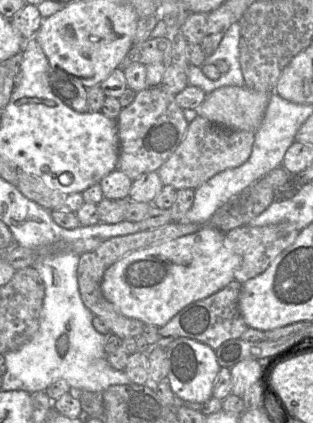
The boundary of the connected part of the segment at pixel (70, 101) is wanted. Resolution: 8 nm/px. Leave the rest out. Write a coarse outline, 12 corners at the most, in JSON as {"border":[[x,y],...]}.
{"border":[[58,67],[47,70],[47,85],[64,104],[90,111],[87,88]]}

